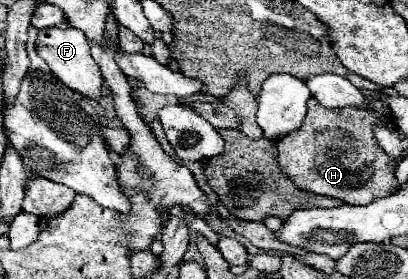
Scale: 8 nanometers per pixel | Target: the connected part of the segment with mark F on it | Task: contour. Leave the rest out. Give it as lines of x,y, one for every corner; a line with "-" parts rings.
44,28
38,32
36,38
36,52
38,56
42,56
46,60
46,64
50,66
50,70
70,88
80,92
82,96
96,100
100,98
100,90
102,90
102,74
98,64
94,62
94,58
90,56
90,44
84,36
84,32
76,30
76,28

